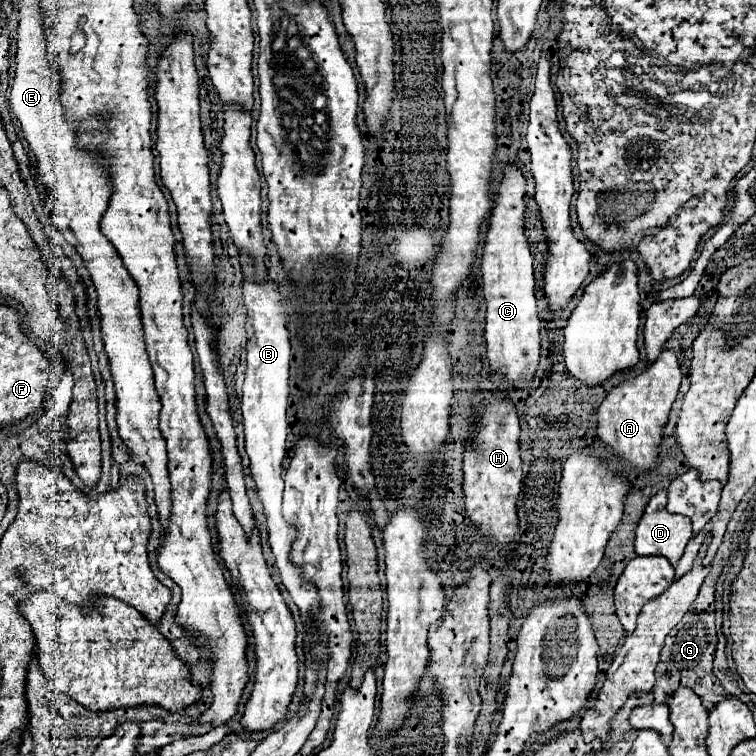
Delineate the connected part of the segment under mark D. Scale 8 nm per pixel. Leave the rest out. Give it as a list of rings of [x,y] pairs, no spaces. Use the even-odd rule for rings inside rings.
[[[667,491],[651,497],[645,513],[637,525],[635,553],[637,555],[663,555],[675,565],[683,555],[687,541],[693,537],[691,519],[667,513]]]

